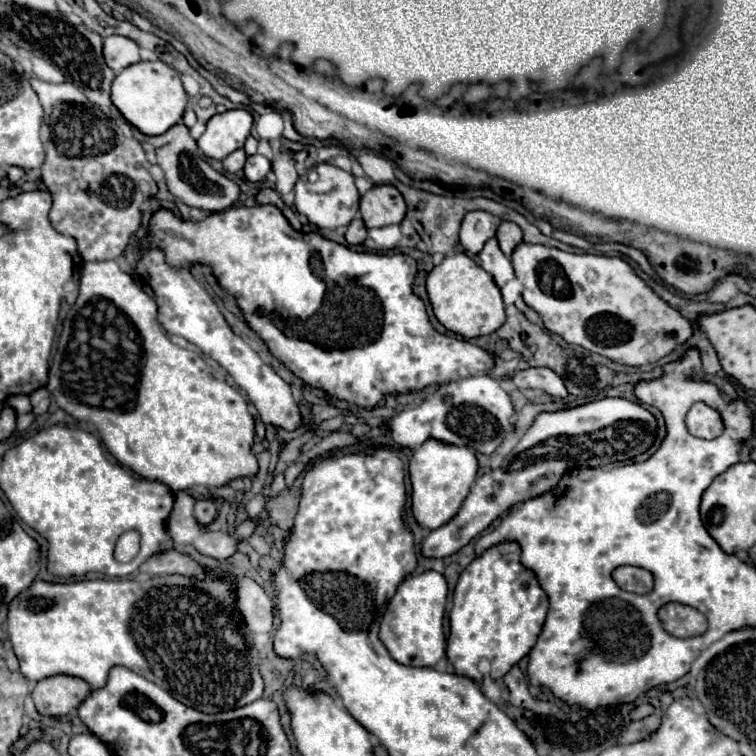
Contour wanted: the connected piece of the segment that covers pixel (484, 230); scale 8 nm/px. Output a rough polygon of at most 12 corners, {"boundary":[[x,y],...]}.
{"boundary":[[470,211],[460,225],[460,243],[478,253],[494,237],[498,219]]}

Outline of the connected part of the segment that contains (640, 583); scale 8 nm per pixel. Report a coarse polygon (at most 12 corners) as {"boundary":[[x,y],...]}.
{"boundary":[[616,567],[612,577],[620,589],[650,593],[654,577],[650,571]]}

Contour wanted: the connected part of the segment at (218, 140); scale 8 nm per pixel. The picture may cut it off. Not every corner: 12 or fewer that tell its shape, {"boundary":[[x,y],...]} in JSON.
{"boundary":[[218,113],[206,123],[198,147],[224,159],[244,145],[252,115]]}

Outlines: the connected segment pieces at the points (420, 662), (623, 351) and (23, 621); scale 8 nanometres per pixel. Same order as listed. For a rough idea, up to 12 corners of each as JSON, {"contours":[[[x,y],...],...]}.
{"contours":[[[406,577],[390,599],[380,641],[412,667],[446,651],[446,581]],[[520,243],[524,303],[632,367],[692,335],[620,257]],[[34,581],[30,681],[114,665],[222,713],[262,697],[232,581]]]}

